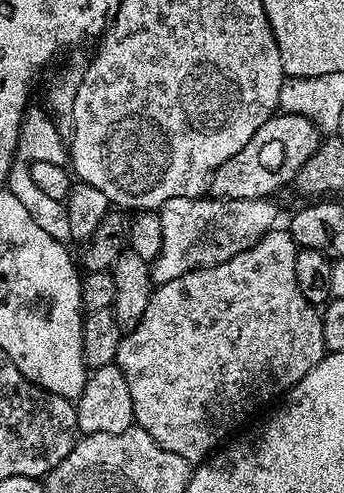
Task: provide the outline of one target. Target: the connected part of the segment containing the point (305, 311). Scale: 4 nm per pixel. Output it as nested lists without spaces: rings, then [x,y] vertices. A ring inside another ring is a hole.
[[[272,229],[259,242],[252,244],[252,248],[232,256],[232,260],[228,260],[224,264],[209,266],[203,270],[193,270],[184,276],[176,276],[176,280],[168,280],[163,286],[157,287],[151,293],[148,308],[144,308],[144,316],[140,316],[140,322],[136,324],[136,328],[123,333],[118,345],[116,364],[120,368],[120,372],[124,372],[124,380],[128,380],[134,420],[141,430],[148,432],[148,436],[152,436],[152,440],[156,440],[156,444],[160,444],[160,448],[164,448],[168,452],[176,452],[176,456],[180,456],[191,464],[205,462],[235,431],[245,427],[247,425],[245,422],[265,402],[273,403],[275,400],[281,399],[286,391],[291,390],[301,378],[308,376],[308,372],[312,372],[312,368],[316,368],[316,364],[320,364],[320,360],[326,357],[328,351],[322,331],[321,313],[311,306],[308,300],[304,300],[300,286],[296,284],[296,256],[299,249],[290,235],[289,229]]]

